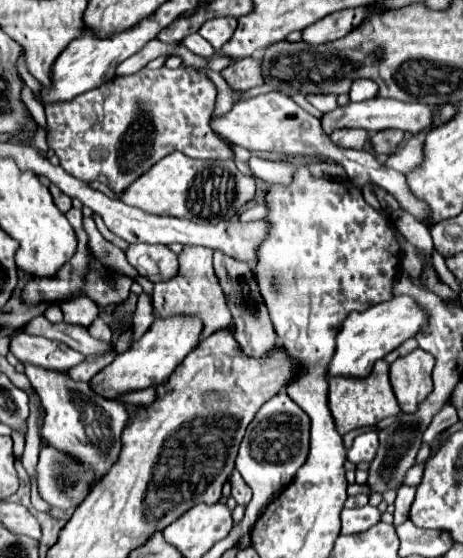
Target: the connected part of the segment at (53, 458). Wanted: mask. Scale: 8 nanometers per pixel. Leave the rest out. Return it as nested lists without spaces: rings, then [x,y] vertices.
[[[45,447],[39,453],[37,465],[39,495],[59,509],[75,509],[89,495],[89,473],[77,469],[65,453]]]

